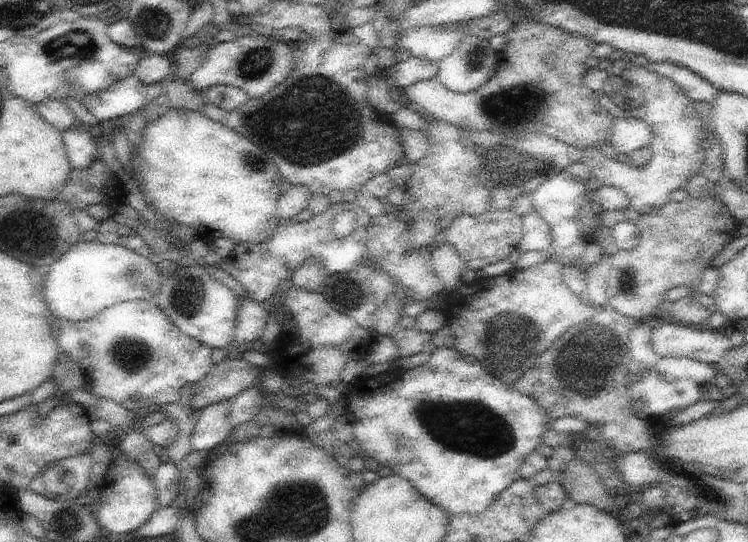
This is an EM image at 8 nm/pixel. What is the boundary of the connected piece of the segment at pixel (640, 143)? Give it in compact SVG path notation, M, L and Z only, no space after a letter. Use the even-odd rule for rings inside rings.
M636 117L614 119L614 130L612 130L610 146L615 148L619 154L631 154L635 150L650 147L654 140L654 130L646 120Z

